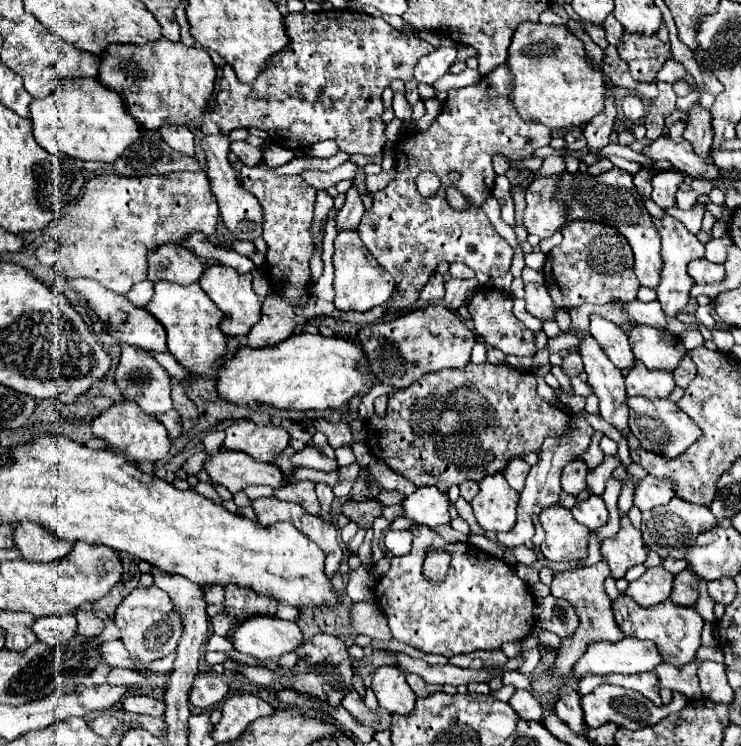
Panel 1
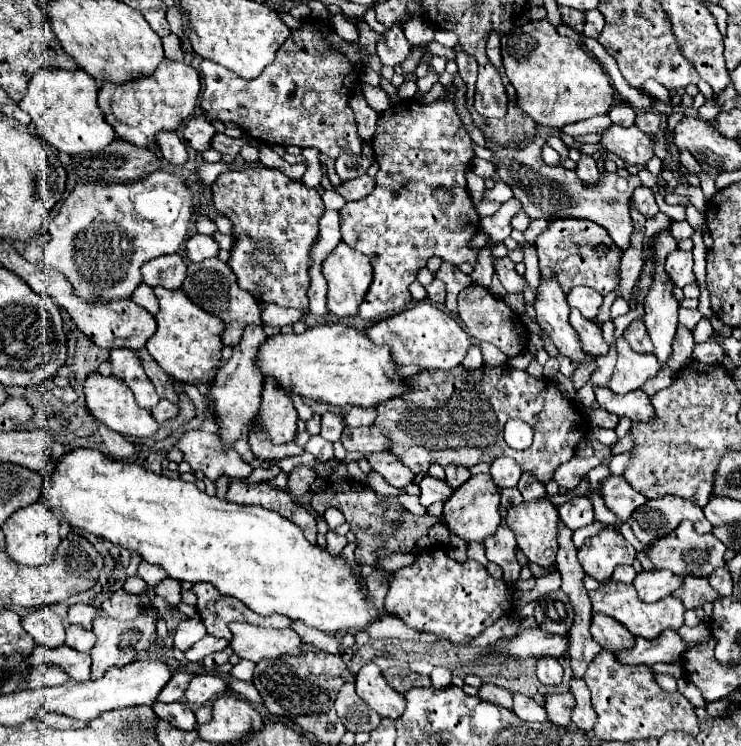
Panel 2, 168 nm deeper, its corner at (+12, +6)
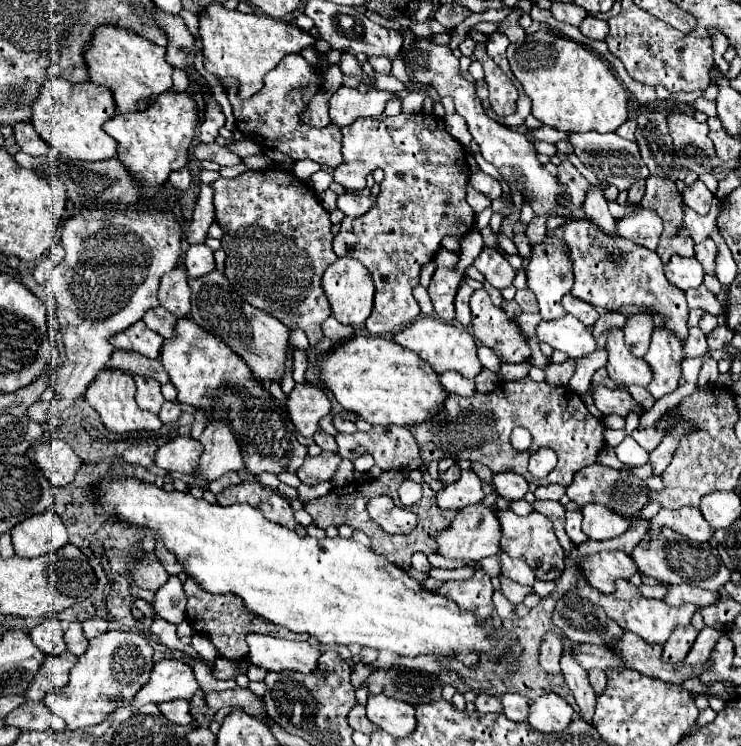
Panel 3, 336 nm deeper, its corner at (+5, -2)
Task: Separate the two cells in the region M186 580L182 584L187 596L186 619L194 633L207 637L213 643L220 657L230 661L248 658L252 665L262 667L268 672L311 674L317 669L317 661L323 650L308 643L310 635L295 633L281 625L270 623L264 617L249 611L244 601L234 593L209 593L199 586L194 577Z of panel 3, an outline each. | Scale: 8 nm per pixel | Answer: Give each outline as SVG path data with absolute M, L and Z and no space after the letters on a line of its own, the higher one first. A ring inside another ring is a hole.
M188 577L186 580L182 584L187 596L186 619L191 624L194 633L207 637L213 643L220 657L225 657L225 659L230 661L241 661L248 658L249 647L247 646L246 638L251 633L270 635L296 642L308 641L310 638L307 633L295 633L281 625L270 623L264 617L249 611L244 601L240 600L238 595L234 595L234 593L209 593L199 586L194 577Z
M251 633L246 638L247 646L249 647L248 661L252 665L262 667L268 672L299 672L304 674L311 674L317 669L317 661L322 654L322 649L317 649L311 646L308 641L296 642L280 637L273 637L270 635L260 635L258 633Z

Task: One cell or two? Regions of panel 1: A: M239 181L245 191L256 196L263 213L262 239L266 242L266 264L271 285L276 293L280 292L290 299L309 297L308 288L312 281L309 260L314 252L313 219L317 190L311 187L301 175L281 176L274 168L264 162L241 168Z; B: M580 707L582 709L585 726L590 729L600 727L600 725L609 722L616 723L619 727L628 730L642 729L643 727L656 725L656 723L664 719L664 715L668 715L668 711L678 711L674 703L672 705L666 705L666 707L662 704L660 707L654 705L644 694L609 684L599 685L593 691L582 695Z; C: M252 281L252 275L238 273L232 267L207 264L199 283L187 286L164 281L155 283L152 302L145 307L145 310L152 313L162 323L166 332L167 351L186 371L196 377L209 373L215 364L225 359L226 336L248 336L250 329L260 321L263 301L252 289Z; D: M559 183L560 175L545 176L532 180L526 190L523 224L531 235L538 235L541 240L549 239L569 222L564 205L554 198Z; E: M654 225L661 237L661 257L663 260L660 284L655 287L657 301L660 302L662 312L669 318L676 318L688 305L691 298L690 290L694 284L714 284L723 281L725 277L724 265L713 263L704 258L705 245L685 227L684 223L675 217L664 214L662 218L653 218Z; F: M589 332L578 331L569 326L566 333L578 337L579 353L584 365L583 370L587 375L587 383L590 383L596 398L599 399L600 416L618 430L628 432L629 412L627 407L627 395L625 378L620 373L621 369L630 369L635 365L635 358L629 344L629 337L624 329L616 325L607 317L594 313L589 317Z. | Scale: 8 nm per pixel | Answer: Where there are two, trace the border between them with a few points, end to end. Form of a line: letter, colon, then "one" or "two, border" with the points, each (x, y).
A: one
B: one
C: two, border (199, 283), (203, 292), (222, 315), (219, 328), (226, 335)
D: one
E: two, border (703, 258), (693, 259), (686, 266), (687, 274), (695, 283)
F: two, border (589, 331), (599, 344), (601, 350), (620, 369)

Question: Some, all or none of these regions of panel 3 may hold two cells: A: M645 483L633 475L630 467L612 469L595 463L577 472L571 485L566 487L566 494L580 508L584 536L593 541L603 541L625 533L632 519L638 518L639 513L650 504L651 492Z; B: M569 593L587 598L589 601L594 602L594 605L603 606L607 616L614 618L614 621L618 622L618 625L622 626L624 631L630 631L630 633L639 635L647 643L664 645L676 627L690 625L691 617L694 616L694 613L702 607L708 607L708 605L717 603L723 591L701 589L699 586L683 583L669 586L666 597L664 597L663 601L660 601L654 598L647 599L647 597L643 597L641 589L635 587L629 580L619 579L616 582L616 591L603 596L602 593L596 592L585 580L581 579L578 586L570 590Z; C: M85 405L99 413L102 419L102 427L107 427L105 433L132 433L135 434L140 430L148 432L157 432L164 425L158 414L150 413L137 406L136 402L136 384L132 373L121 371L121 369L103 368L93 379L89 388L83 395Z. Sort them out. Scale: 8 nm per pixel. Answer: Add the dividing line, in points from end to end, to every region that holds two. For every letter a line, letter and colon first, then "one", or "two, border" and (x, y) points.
A: two, border (580, 508), (587, 503), (598, 503), (617, 515), (631, 519)
B: two, border (664, 599), (669, 605), (692, 603), (698, 609)
C: one

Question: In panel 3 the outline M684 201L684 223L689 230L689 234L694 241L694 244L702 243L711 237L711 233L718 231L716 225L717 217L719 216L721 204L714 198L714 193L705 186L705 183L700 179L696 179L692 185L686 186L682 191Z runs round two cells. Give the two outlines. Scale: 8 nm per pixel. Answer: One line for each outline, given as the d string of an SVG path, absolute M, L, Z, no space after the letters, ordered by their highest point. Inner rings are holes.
M696 179L692 185L686 186L686 189L682 191L682 196L684 206L689 206L698 215L707 215L711 202L715 200L714 193L700 179Z
M716 199L711 202L711 207L707 215L698 215L689 206L684 208L684 223L689 230L694 244L702 243L711 237L711 233L718 231L716 222L720 208L721 204Z

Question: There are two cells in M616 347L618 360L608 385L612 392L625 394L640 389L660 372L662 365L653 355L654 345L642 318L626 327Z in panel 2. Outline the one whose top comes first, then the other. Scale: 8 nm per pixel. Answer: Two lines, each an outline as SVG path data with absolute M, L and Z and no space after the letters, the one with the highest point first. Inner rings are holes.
M642 318L632 321L623 332L624 339L628 341L633 351L638 353L653 353L654 345L648 334L648 328Z
M624 336L618 338L616 347L618 360L608 385L612 392L625 394L640 389L660 372L658 358L653 353L633 351Z

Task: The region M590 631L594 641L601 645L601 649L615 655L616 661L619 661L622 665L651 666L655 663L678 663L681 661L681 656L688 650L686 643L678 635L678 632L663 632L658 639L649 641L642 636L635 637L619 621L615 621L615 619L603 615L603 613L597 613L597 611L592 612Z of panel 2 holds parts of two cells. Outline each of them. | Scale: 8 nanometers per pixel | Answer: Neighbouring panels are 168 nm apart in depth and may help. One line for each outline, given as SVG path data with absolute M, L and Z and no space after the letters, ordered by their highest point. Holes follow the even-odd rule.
M597 611L592 612L590 631L594 641L601 645L601 649L612 654L622 649L631 649L635 641L635 636L619 621Z
M663 632L661 637L649 641L645 637L635 637L631 649L614 652L616 661L622 665L654 665L655 663L678 663L688 650L678 632Z

